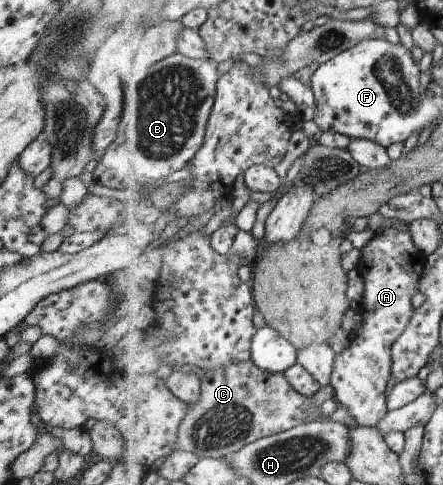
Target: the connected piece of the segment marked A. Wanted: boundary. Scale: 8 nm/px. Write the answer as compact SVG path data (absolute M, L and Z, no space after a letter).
M398 218L392 221L391 226L380 227L361 248L361 263L356 270L364 285L359 309L364 324L355 332L350 347L336 354L330 383L337 404L348 407L350 416L368 427L377 427L390 411L386 389L392 377L391 349L415 314L413 297L419 292L419 281L427 262L427 256L413 240L410 224Z

